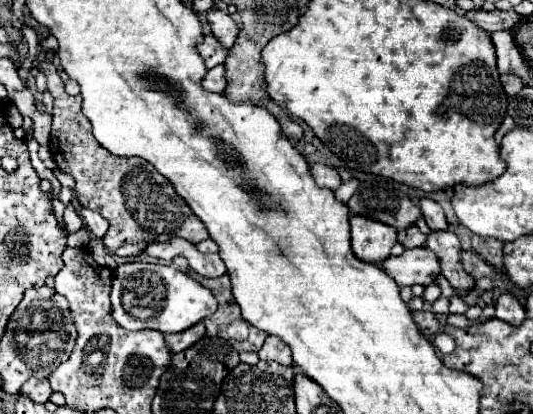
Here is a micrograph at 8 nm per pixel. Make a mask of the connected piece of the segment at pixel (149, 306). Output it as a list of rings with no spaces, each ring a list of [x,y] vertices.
[[[133,261],[119,265],[113,273],[111,309],[113,319],[129,331],[153,329],[161,333],[181,333],[217,311],[217,301],[209,289],[175,267]]]

